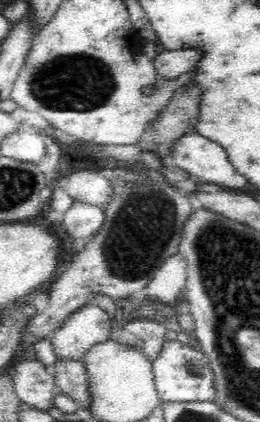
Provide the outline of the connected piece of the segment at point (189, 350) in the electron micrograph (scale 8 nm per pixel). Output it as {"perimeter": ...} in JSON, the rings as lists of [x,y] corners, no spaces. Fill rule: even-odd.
{"perimeter":[[[164,339],[158,357],[150,364],[152,364],[155,388],[162,402],[210,401],[214,397],[214,388],[212,388],[214,374],[203,350],[196,350],[190,344],[176,339]]]}

